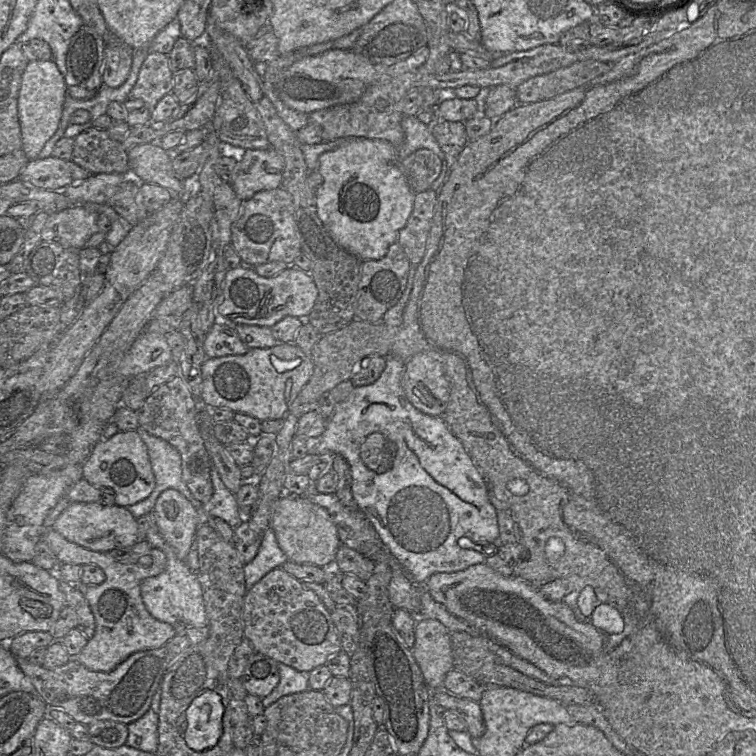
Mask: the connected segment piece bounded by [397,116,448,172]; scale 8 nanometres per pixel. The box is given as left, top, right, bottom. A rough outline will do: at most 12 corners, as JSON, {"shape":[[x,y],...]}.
{"shape":[[404,116],[405,140],[397,148],[400,159],[418,149],[430,149],[442,161],[445,154],[429,126],[416,116]]}

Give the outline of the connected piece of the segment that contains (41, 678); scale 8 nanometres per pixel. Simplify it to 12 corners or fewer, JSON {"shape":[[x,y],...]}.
{"shape":[[176,635],[109,673],[16,661],[48,707],[86,726],[149,709],[190,646]]}

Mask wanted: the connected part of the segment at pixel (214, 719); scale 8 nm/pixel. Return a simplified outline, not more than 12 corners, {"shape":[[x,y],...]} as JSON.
{"shape":[[207,690],[184,713],[183,736],[197,752],[222,734],[222,698]]}

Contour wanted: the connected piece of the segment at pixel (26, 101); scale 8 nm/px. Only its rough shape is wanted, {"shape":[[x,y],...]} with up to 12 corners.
{"shape":[[52,60],[27,64],[17,110],[21,149],[37,159],[56,132],[64,77]]}

